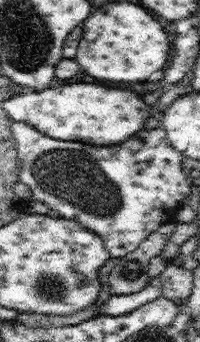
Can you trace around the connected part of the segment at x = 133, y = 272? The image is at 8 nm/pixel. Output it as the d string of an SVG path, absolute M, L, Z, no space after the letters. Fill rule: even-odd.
M177 222L160 225L151 232L132 252L121 256L109 273L111 292L117 295L136 294L144 290L149 281L148 262L161 255L164 245L176 228Z

